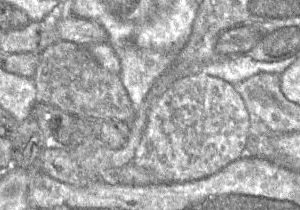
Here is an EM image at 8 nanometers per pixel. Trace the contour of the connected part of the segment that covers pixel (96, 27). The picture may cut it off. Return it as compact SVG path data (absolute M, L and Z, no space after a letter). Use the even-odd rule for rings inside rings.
M76 16L58 17L56 30L60 40L82 46L109 43L107 31L98 23Z

